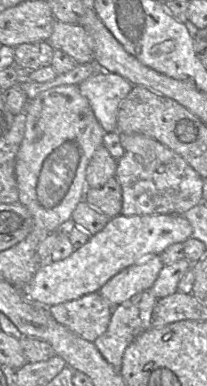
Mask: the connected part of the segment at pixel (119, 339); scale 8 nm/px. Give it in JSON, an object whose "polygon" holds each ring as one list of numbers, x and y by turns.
{"polygon":[[148,289,113,307,106,332,93,343,114,368,121,369,126,348,138,335,152,328,152,312,156,302,157,298]]}

